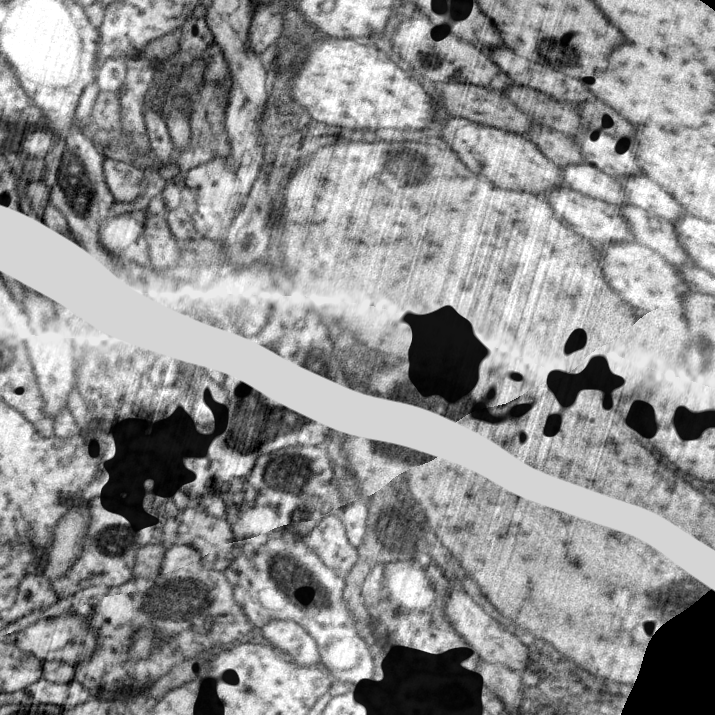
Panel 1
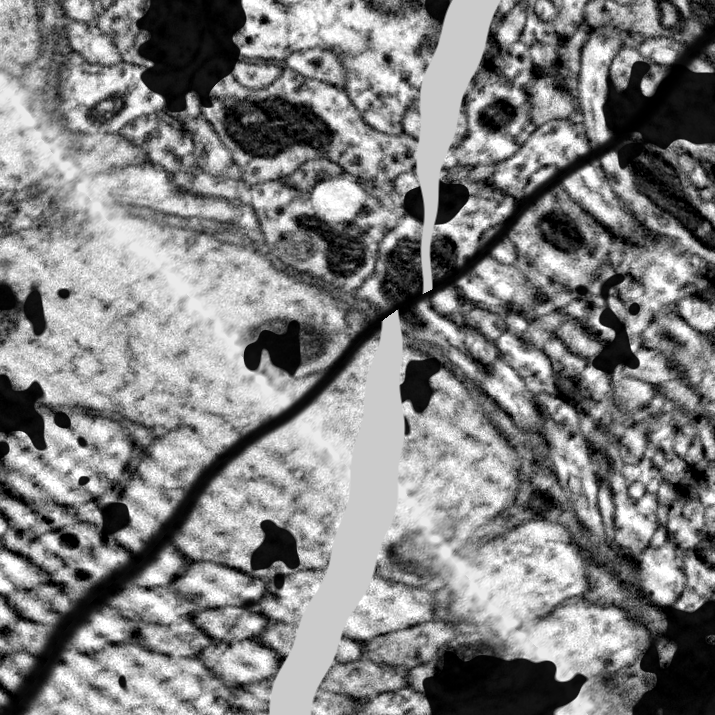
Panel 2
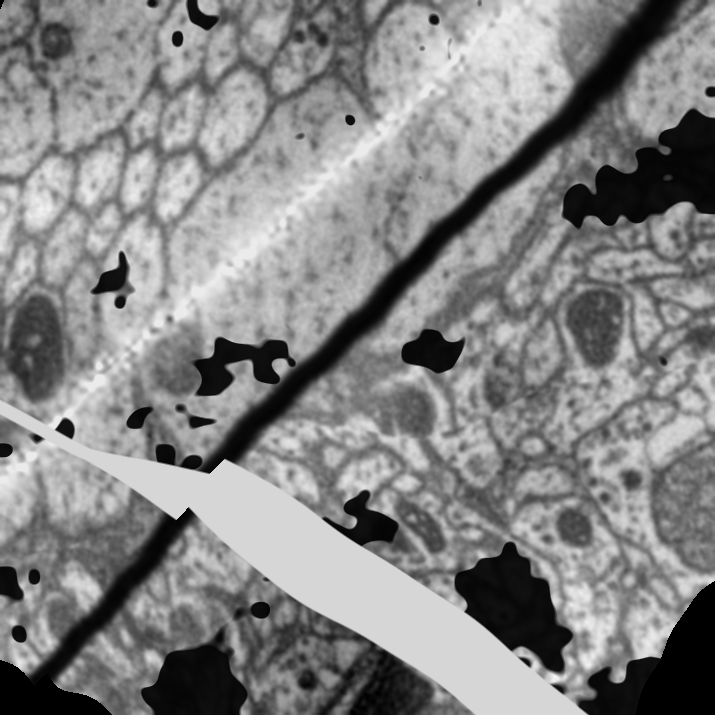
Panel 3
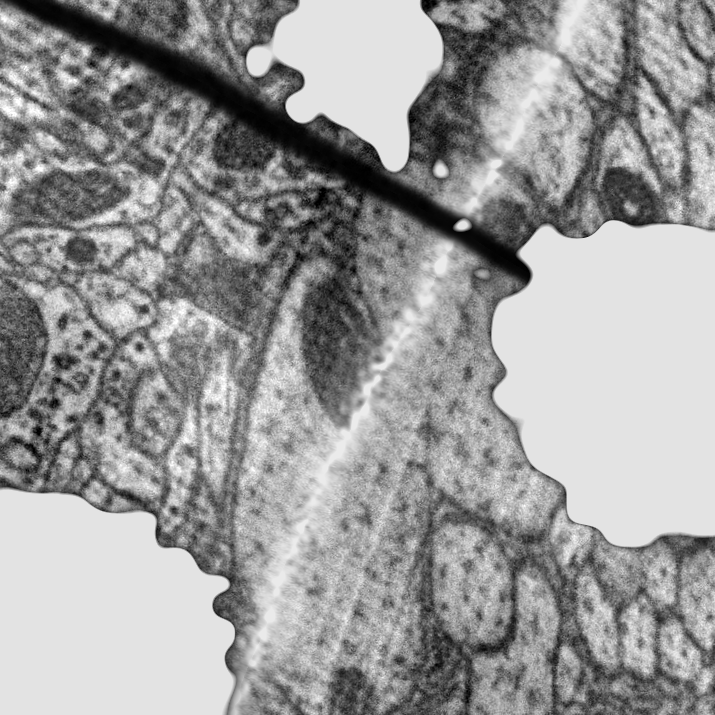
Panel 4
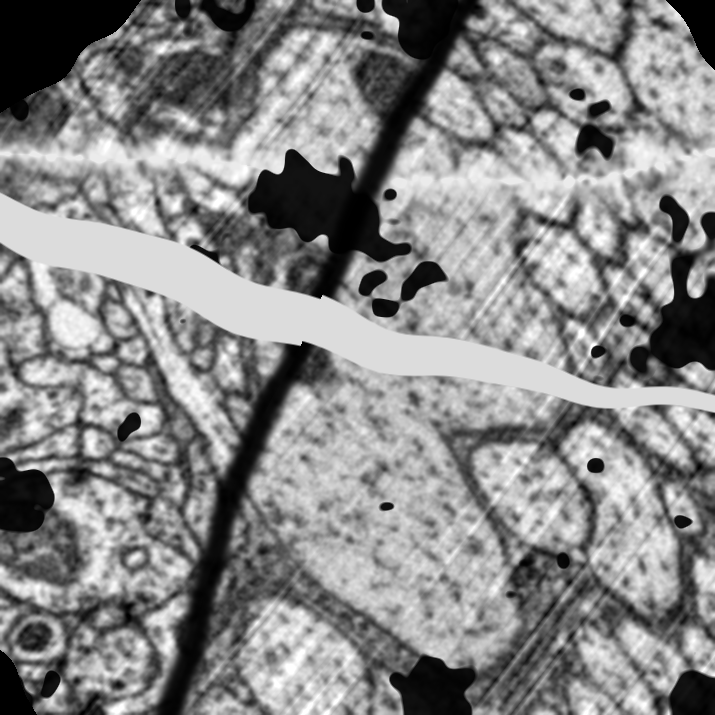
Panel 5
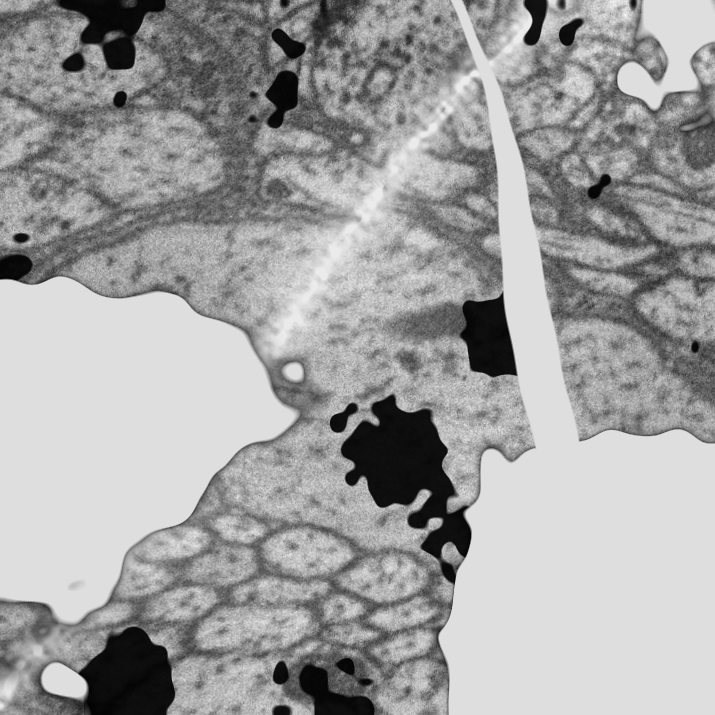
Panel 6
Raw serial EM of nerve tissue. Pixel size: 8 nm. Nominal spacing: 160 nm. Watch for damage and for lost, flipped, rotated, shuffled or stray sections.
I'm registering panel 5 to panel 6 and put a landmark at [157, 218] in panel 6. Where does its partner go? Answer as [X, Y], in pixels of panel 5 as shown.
[319, 590]

